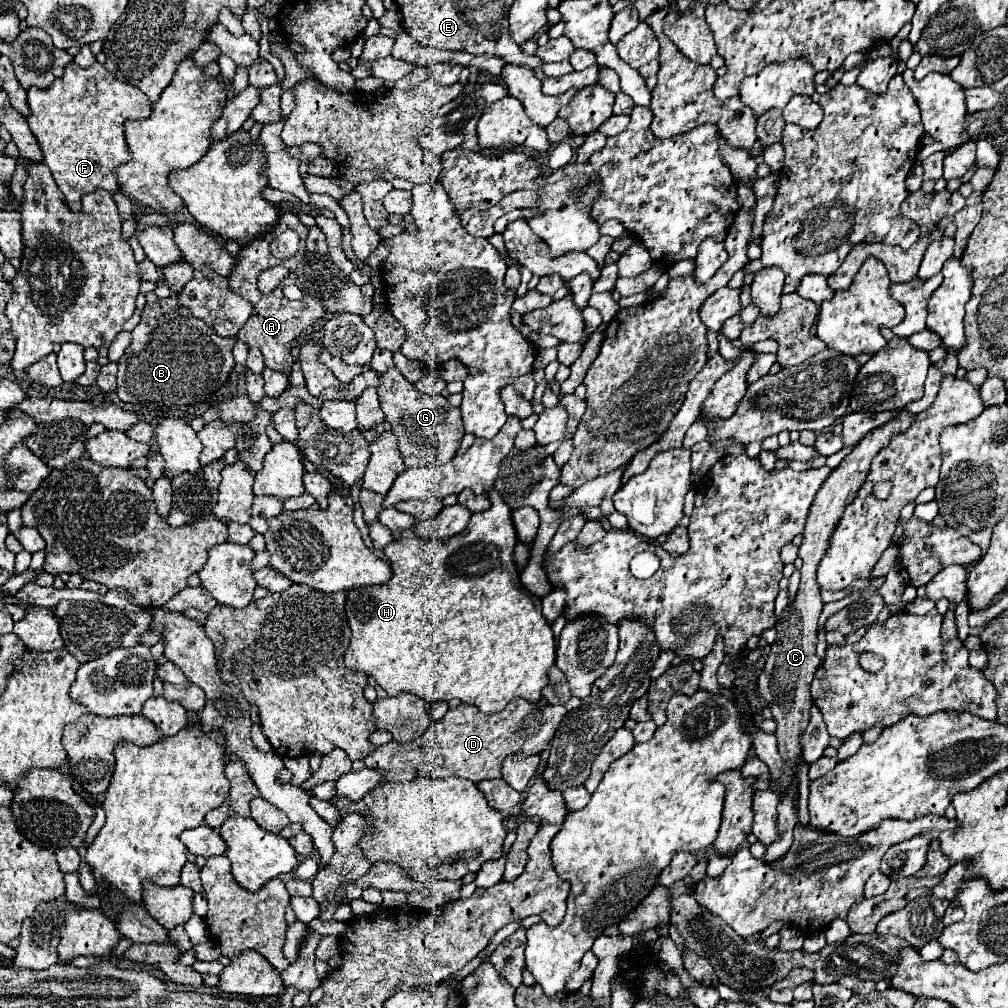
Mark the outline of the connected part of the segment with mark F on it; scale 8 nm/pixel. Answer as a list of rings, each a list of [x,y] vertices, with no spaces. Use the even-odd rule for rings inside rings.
[[[70,62],[66,66],[64,76],[54,80],[50,88],[30,88],[28,104],[32,116],[28,116],[26,122],[30,124],[32,134],[40,142],[40,148],[44,152],[44,164],[48,164],[58,188],[64,192],[70,210],[80,212],[80,198],[86,192],[106,188],[110,194],[116,194],[120,190],[114,172],[118,166],[130,162],[132,158],[128,152],[128,144],[124,140],[124,120],[150,116],[152,104],[146,94],[142,94],[138,88],[126,82],[116,80],[100,62],[94,62],[90,68],[80,68],[78,64]]]

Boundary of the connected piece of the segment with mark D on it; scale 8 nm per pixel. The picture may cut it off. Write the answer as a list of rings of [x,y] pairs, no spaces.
[[[520,698],[512,700],[498,714],[482,714],[470,704],[460,704],[456,710],[448,710],[446,716],[434,722],[420,738],[406,744],[392,740],[378,746],[370,756],[364,758],[364,764],[368,768],[386,770],[386,778],[382,778],[382,782],[460,776],[478,784],[482,780],[500,778],[502,760],[514,752],[540,754],[554,738],[554,732],[566,712],[568,710],[564,706],[552,706],[544,698],[540,698],[536,704],[528,704]]]

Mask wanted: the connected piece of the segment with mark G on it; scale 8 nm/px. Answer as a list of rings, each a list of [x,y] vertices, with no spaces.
[[[398,368],[388,370],[380,376],[378,386],[380,406],[386,414],[386,422],[390,422],[392,432],[398,438],[398,446],[404,458],[406,468],[412,466],[442,466],[448,460],[454,458],[454,454],[460,448],[460,442],[464,438],[464,424],[460,408],[454,408],[448,404],[448,400],[442,394],[422,394],[410,384]]]

